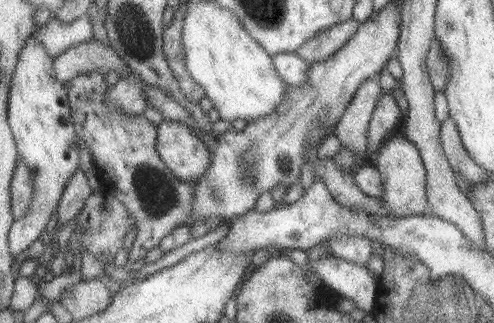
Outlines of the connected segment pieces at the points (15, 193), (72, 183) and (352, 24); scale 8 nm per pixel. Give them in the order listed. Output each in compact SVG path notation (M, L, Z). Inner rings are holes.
M17 160L9 185L9 208L14 219L27 212L31 194L33 194L33 175L23 161Z
M77 167L77 169L69 175L69 179L67 179L67 183L65 183L63 192L59 197L56 206L57 223L67 223L68 220L77 216L84 204L84 200L90 193L85 174L83 170Z
M350 19L323 29L312 38L305 40L293 53L297 58L305 60L307 64L323 61L354 35L358 24L355 20Z

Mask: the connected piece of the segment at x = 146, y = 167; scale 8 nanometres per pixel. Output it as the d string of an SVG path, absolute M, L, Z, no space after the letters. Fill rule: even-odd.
M91 70L86 76L73 78L66 85L70 118L77 138L83 141L89 154L103 192L110 194L125 206L133 217L136 236L127 252L127 266L144 258L145 253L157 247L159 241L177 226L190 227L193 185L177 180L159 160L155 152L156 130L148 120L129 116L119 110L108 110L102 100L106 85L103 74Z

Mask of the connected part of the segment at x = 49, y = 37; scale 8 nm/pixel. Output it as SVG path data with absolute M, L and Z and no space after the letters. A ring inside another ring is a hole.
M82 15L70 24L60 24L54 19L41 26L31 37L35 37L45 53L55 58L70 46L93 39L89 18Z

